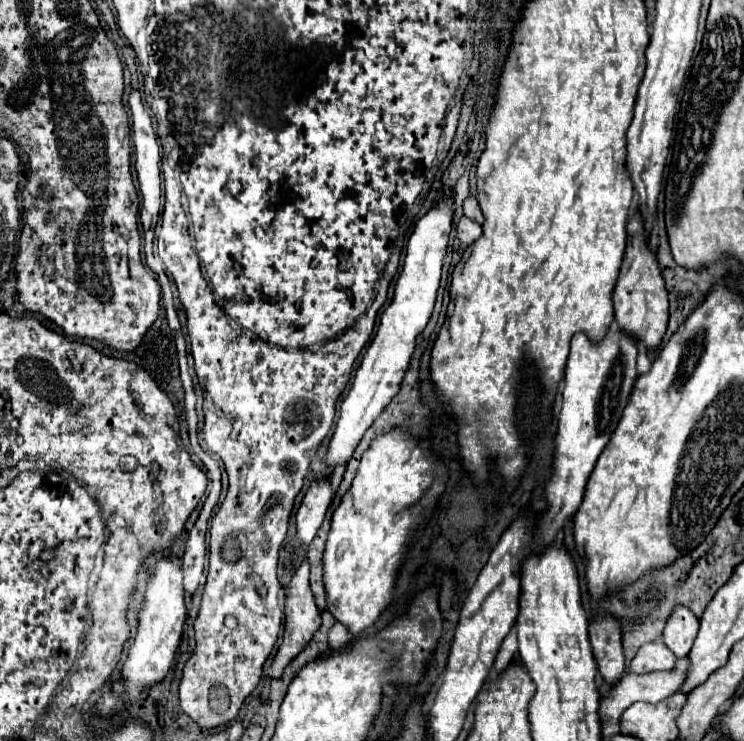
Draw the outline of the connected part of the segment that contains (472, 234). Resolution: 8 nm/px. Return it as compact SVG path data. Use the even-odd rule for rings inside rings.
M462 216L462 218L458 220L458 224L456 224L456 238L458 238L464 246L470 246L478 236L480 236L480 234L478 234L478 224L472 222L470 218Z

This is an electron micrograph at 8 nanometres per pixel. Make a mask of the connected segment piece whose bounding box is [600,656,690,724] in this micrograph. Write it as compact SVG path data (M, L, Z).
M688 656L676 660L676 670L656 670L650 674L626 672L618 684L612 686L610 694L600 702L602 724L616 724L620 714L634 702L660 702L670 694L678 692L682 678L686 678L686 666L690 666Z

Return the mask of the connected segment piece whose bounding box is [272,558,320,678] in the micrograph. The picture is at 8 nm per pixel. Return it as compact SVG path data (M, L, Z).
M304 558L304 562L300 564L300 568L294 572L290 584L286 586L286 602L284 602L284 640L278 648L278 654L274 656L274 662L272 662L272 676L280 676L284 666L288 666L288 662L298 654L302 652L302 648L312 640L314 632L320 628L320 612L316 608L316 602L314 602L314 596L312 596L312 590L310 590L310 584L308 584L308 572L310 572L310 564L308 564L308 558Z

